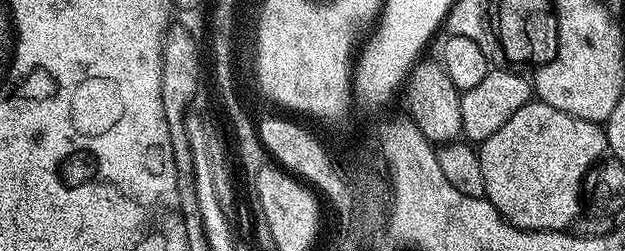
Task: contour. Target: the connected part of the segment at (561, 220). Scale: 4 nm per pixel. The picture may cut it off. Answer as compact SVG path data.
M529 101L526 105L522 105L522 109L518 109L518 113L514 113L514 117L510 117L510 121L506 121L506 125L502 125L502 129L498 129L498 133L486 137L486 141L479 144L478 154L485 182L483 198L492 203L494 209L498 209L498 213L506 222L513 223L516 227L521 227L523 231L564 231L571 228L573 221L576 220L576 216L581 214L584 177L588 174L588 170L591 169L593 163L600 162L607 146L608 138L604 136L604 129L601 124L591 123L582 117L574 117L570 113L562 113L562 109L554 109L554 105L546 105L539 101Z

